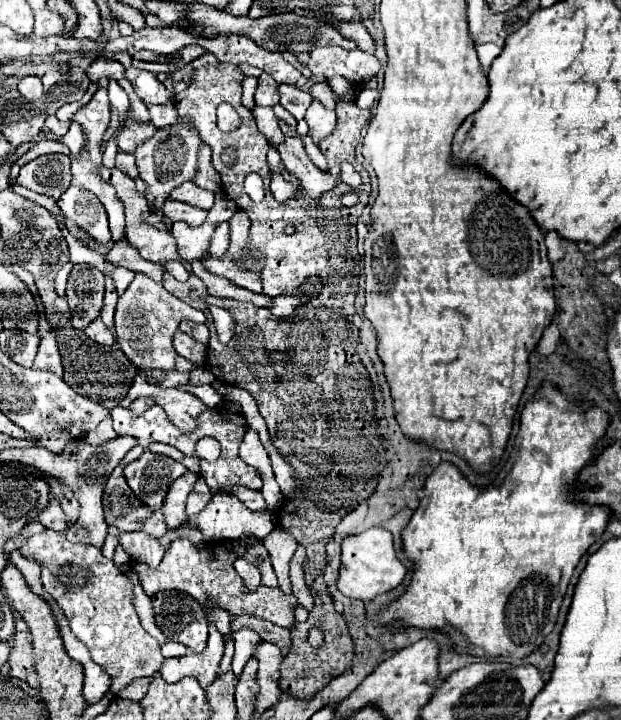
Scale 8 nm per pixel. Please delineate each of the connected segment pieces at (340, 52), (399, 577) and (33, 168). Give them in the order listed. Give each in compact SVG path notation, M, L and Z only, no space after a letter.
M340 46L314 48L310 58L312 74L326 78L344 76L352 86L362 88L380 72L380 60L364 50L344 50Z
M380 526L368 528L362 534L354 534L354 536L344 538L340 560L342 560L342 564L340 564L340 574L338 574L338 582L336 582L338 590L348 598L358 598L364 602L396 588L406 576L406 568L396 558L392 534Z
M46 154L28 162L20 170L18 184L58 200L68 190L70 178L70 158L64 154Z

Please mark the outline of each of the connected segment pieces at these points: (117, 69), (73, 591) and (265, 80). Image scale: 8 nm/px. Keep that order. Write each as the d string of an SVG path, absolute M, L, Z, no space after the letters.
M100 56L98 60L92 62L92 66L88 68L88 76L110 76L110 72L114 72L112 76L114 78L124 78L124 66L116 60L110 60L110 58L104 58Z
M44 530L20 548L24 556L36 558L42 564L42 584L48 594L60 604L72 624L72 632L90 648L92 658L110 676L110 692L118 696L132 680L152 676L160 670L164 656L160 644L140 626L134 610L134 582L122 574L112 560L104 558L100 548L90 544L72 544L58 532Z
M262 72L258 76L258 88L256 88L256 106L276 106L280 100L280 94L278 94L278 82Z

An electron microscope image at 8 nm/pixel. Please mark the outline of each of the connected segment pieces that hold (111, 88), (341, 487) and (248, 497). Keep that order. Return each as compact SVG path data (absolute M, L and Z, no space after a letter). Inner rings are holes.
M110 80L108 84L108 92L110 92L110 104L116 108L116 112L122 116L128 112L128 94L122 90L122 86L116 80Z
M220 62L202 66L194 72L194 82L184 92L176 94L176 110L180 118L190 116L194 128L198 128L202 136L202 142L206 142L212 148L212 166L222 176L226 196L230 196L252 220L248 246L240 263L250 267L256 262L251 255L256 252L263 253L263 293L274 298L281 294L291 295L298 288L302 288L306 290L308 302L296 308L296 314L290 318L272 318L268 308L256 308L254 304L240 304L236 300L208 296L204 282L194 274L190 274L188 282L184 284L176 282L170 274L164 274L162 284L172 296L204 312L206 326L210 328L206 368L222 382L250 390L258 404L258 412L268 424L268 432L276 450L292 466L292 474L296 478L296 496L290 500L290 506L282 506L278 510L276 518L280 520L278 528L292 534L296 542L306 550L304 580L314 596L314 610L308 614L307 631L306 624L294 624L290 628L292 648L284 660L284 668L280 668L280 688L292 694L294 698L312 698L334 676L340 676L344 670L348 670L350 660L354 658L354 644L350 640L346 622L334 610L332 600L328 600L326 586L320 580L322 570L318 568L322 568L326 560L326 544L330 542L334 528L356 504L366 500L376 490L380 470L386 464L382 460L382 440L376 436L372 382L355 353L358 328L354 326L354 298L360 274L360 256L356 250L356 222L371 192L368 172L362 164L358 164L355 149L359 144L363 146L362 141L368 130L364 128L364 124L370 118L370 110L360 110L354 104L354 88L344 96L334 94L336 128L328 138L320 140L330 174L339 177L342 162L350 162L360 174L362 185L358 190L358 204L352 208L340 204L340 196L350 192L348 184L340 183L340 186L326 192L316 202L292 208L290 201L286 200L296 196L298 186L284 180L278 168L278 152L270 150L268 140L256 128L252 112L242 106L244 78L246 74L242 72L242 68L234 64ZM222 102L230 102L242 118L240 128L228 134L220 132L216 126L216 108ZM228 146L236 148L238 154L238 164L234 168L228 168L220 162L220 154ZM250 172L264 176L266 198L260 204L252 202L250 196L244 192L244 178ZM206 304L220 306L232 314L236 322L236 332L228 344L222 344L218 340ZM312 626L320 626L324 634L324 642L320 648L312 648L308 642Z
M228 486L228 488L220 488L222 492L228 492L228 494L234 494L240 502L245 504L248 509L254 510L254 512L262 512L266 510L266 504L262 497L261 491L248 490L244 486Z

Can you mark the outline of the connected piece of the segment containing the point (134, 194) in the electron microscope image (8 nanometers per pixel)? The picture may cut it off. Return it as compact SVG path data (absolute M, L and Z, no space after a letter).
M104 166L100 168L100 176L116 188L118 198L124 202L124 208L126 208L126 238L130 240L132 246L136 246L136 250L140 252L140 256L144 256L150 262L160 262L160 264L174 260L174 256L178 256L178 252L176 252L176 240L174 240L174 236L170 232L160 232L160 230L148 226L144 222L148 206L146 206L146 198L142 194L138 194L134 180L130 180L128 176L124 176L116 168L110 170L110 168L104 168Z

